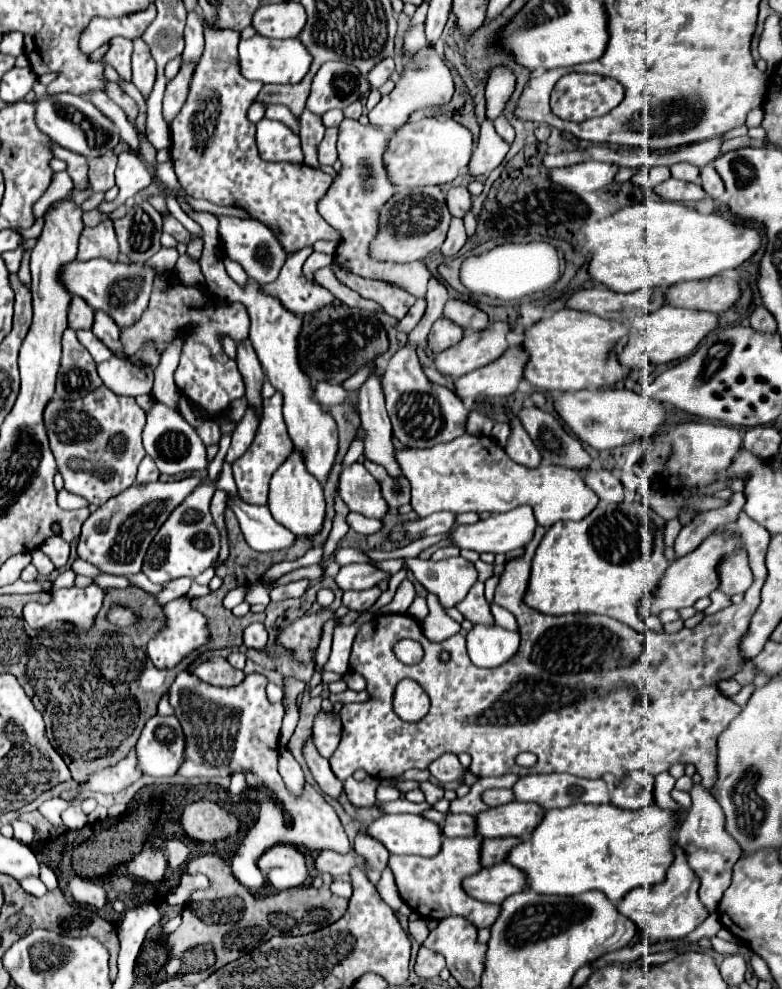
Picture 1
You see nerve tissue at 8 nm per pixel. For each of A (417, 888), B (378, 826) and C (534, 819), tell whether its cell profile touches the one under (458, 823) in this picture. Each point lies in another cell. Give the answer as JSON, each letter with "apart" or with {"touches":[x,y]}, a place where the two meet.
{"A":{"touches":[462,836]},"B":{"touches":[443,831]},"C":{"touches":[477,825]}}

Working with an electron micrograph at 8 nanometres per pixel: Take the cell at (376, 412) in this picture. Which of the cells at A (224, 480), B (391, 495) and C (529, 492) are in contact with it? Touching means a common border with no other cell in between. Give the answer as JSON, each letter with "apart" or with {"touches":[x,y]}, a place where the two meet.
{"A":"apart","B":{"touches":[385,469]},"C":{"touches":[399,463]}}

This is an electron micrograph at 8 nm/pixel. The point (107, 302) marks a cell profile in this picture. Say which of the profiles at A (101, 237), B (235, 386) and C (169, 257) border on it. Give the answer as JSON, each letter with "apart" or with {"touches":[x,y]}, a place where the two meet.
{"A":{"touches":[95,258]},"B":{"touches":[145,308]},"C":{"touches":[151,266]}}

